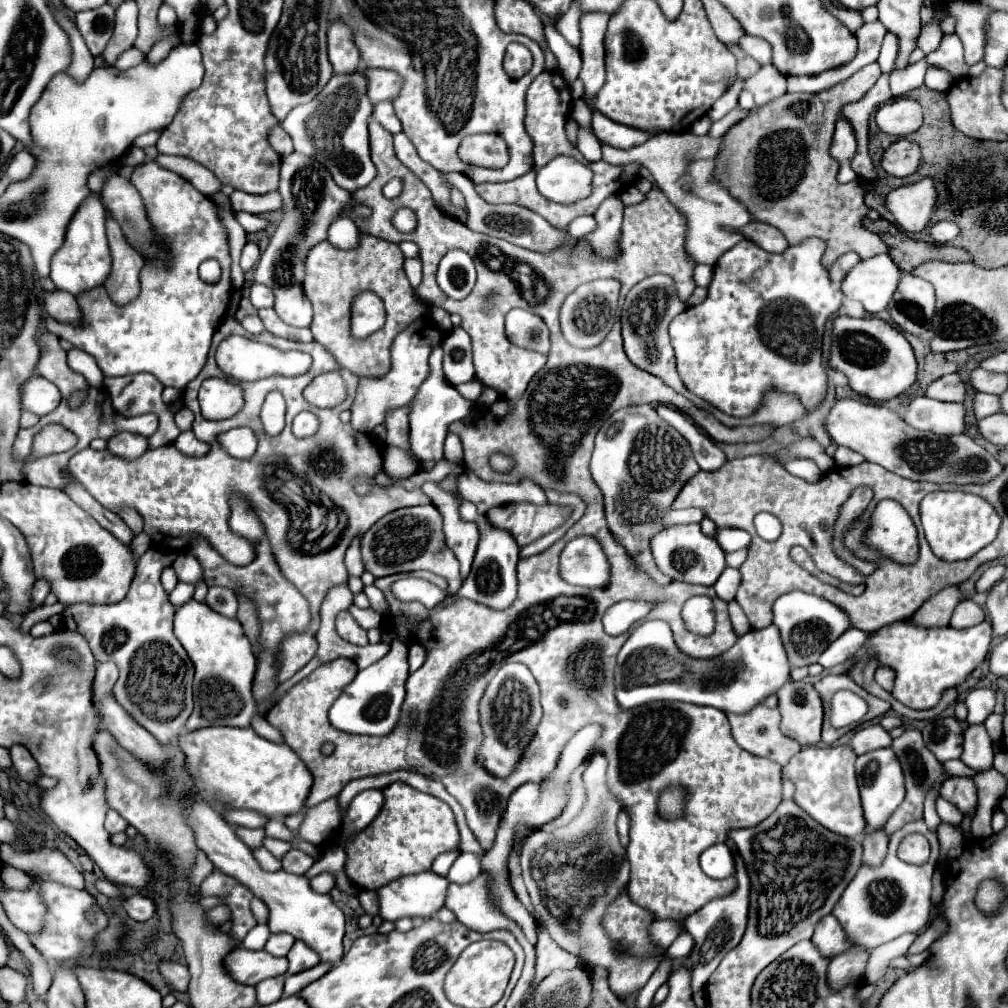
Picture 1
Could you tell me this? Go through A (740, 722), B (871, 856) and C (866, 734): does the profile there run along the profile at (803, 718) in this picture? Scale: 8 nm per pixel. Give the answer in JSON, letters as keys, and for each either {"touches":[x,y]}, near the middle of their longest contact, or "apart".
{"A":{"touches":[782,732]},"B":"apart","C":"apart"}

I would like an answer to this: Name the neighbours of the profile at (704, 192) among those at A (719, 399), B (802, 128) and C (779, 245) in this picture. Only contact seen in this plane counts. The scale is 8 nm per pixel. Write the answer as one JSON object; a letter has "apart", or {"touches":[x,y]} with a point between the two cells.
{"A":{"touches":[728,250]},"B":{"touches":[726,188]},"C":{"touches":[744,226]}}

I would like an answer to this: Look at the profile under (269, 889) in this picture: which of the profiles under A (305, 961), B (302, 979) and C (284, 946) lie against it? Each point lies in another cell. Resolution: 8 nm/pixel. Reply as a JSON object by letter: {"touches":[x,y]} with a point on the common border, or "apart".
{"A":{"touches":[310,947]},"B":{"touches":[328,962]},"C":{"touches":[285,932]}}

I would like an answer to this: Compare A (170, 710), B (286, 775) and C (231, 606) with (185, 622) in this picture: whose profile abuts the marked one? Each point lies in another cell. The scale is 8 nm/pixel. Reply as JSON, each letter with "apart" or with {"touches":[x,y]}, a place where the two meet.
{"A":{"touches":[191,662]},"B":{"touches":[218,725]},"C":{"touches":[218,613]}}

